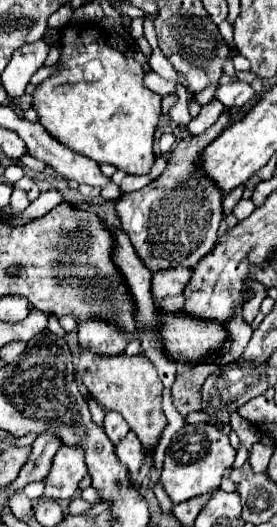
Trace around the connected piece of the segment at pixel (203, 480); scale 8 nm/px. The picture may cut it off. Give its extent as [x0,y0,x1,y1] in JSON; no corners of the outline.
[160,423,236,505]

